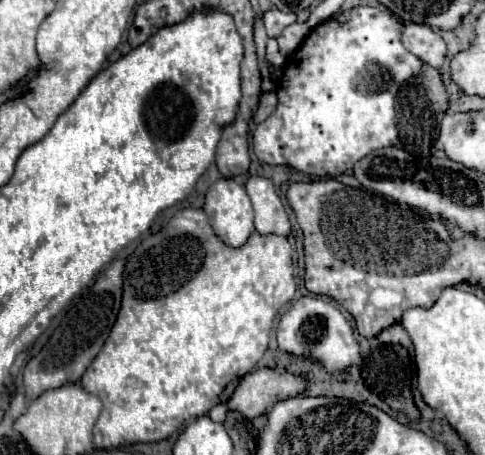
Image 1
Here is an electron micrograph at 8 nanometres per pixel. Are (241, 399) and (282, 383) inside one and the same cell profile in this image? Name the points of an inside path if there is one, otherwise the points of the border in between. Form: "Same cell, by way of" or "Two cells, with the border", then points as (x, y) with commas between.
Same cell, by way of (244, 391)

